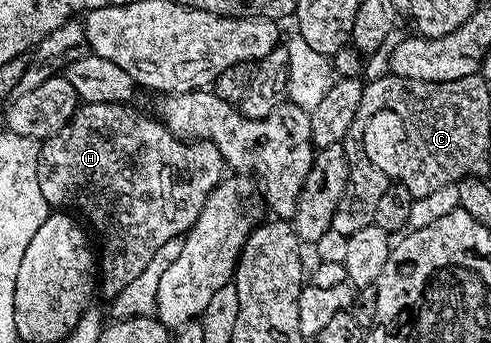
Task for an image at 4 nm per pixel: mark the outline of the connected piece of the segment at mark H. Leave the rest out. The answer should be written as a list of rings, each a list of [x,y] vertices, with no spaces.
[[[111,103],[82,104],[74,113],[73,118],[58,133],[44,138],[39,145],[41,150],[39,155],[39,187],[43,190],[43,199],[47,199],[50,210],[68,211],[80,218],[91,230],[92,236],[95,238],[96,248],[99,250],[99,293],[100,296],[102,293],[106,299],[117,297],[119,291],[123,291],[123,287],[127,287],[127,283],[132,283],[147,268],[147,263],[151,263],[151,259],[155,259],[155,251],[159,251],[159,247],[163,247],[163,243],[171,243],[171,239],[176,237],[184,238],[189,228],[199,219],[199,211],[203,211],[203,207],[207,203],[207,195],[211,195],[213,188],[223,180],[223,174],[226,172],[224,169],[227,169],[227,163],[219,155],[219,149],[210,141],[177,137],[165,126],[165,122],[156,116],[153,116],[154,118],[140,117],[135,110],[129,108],[133,107],[125,103],[116,105]]]

